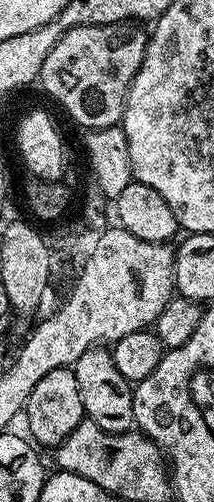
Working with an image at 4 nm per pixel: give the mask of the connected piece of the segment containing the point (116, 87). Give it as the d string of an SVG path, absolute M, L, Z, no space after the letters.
M134 22L70 27L57 41L57 45L49 49L49 57L45 57L45 65L41 69L38 82L43 83L44 89L83 126L83 129L122 124L127 94L133 77L137 77L137 69L141 69L149 38L148 32L143 32L139 27L142 26Z

